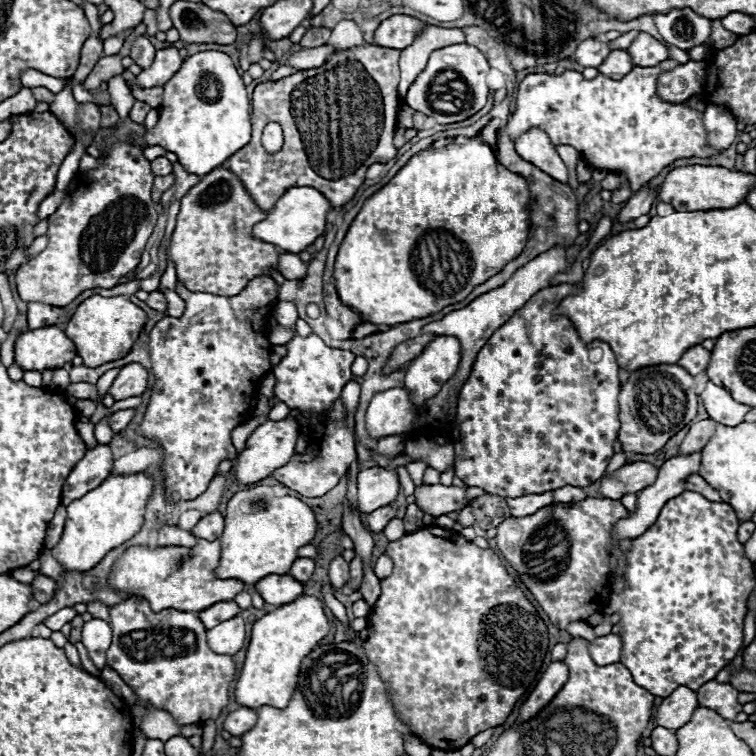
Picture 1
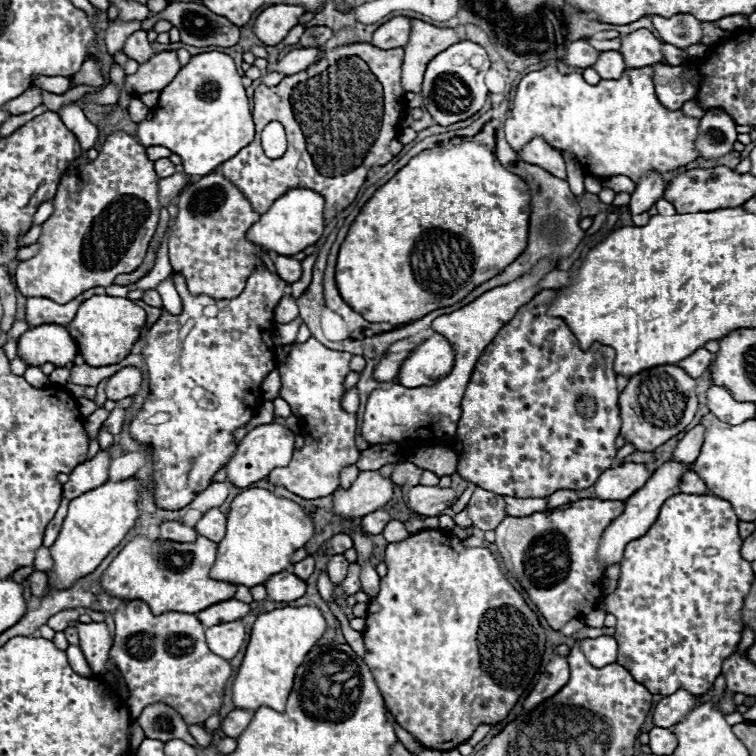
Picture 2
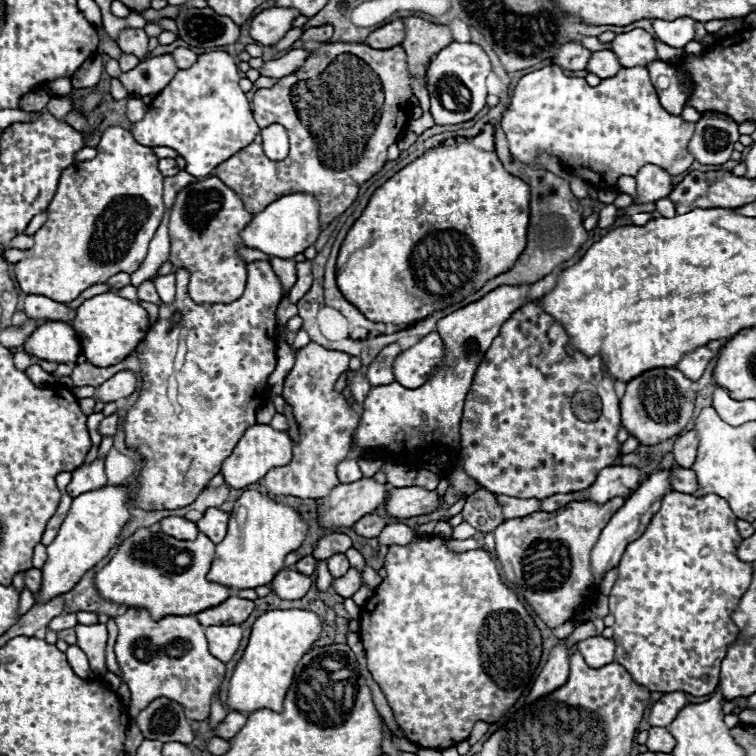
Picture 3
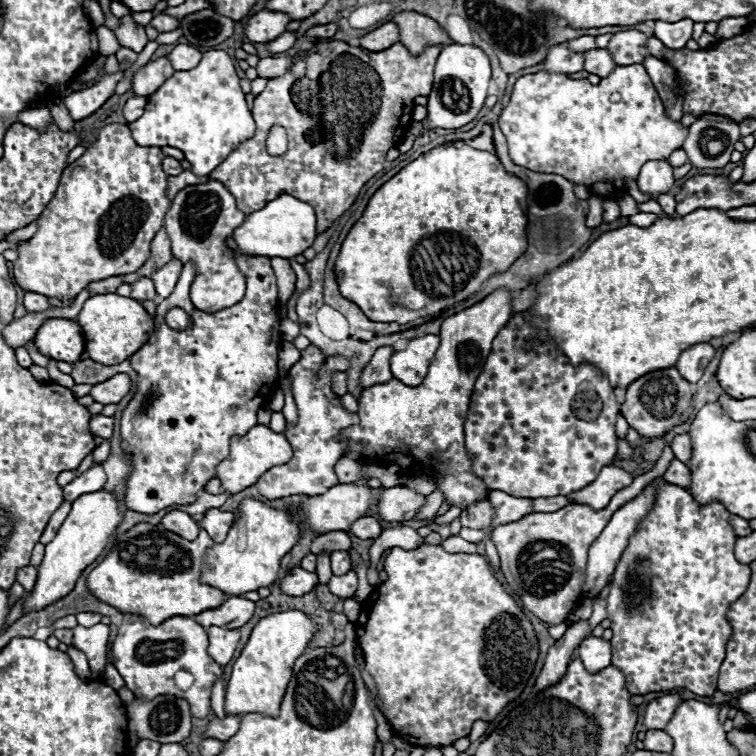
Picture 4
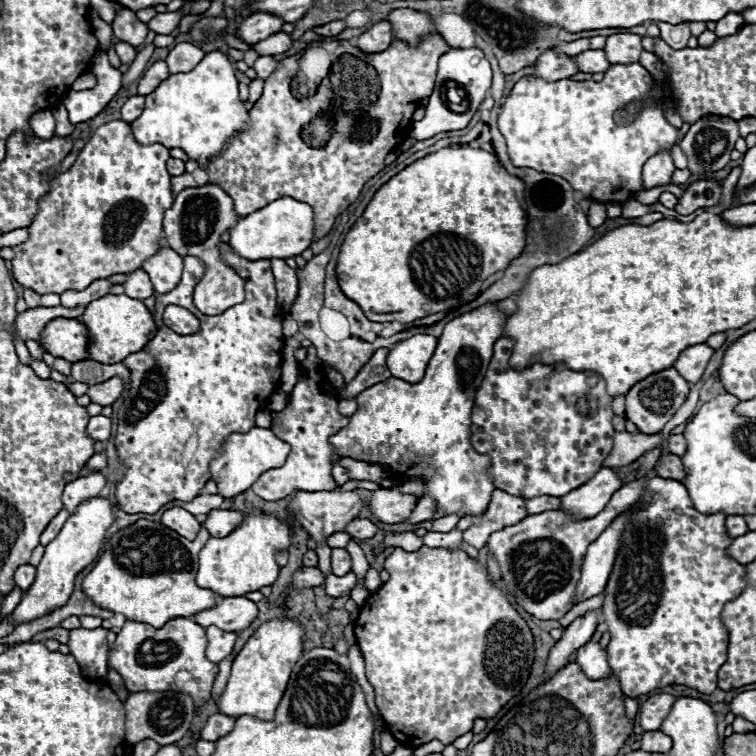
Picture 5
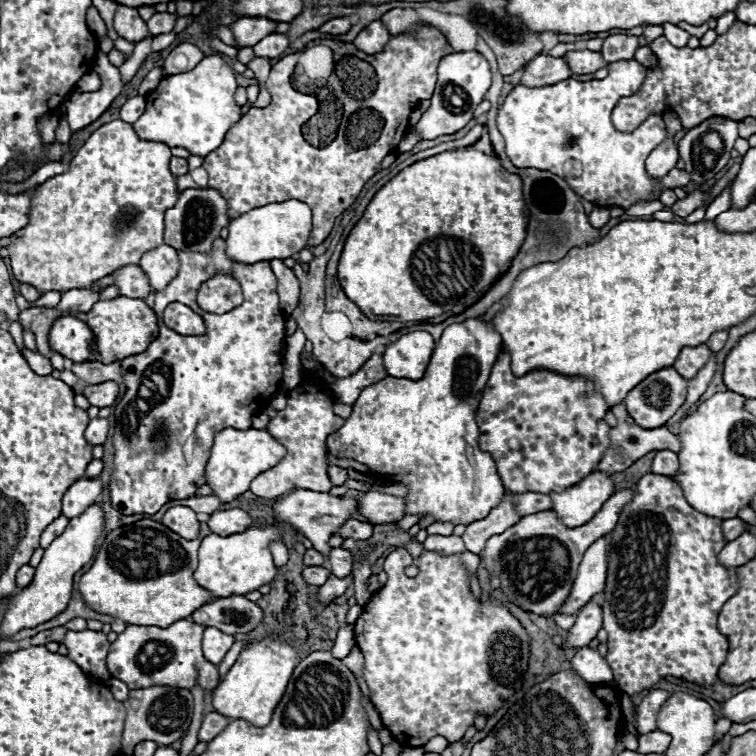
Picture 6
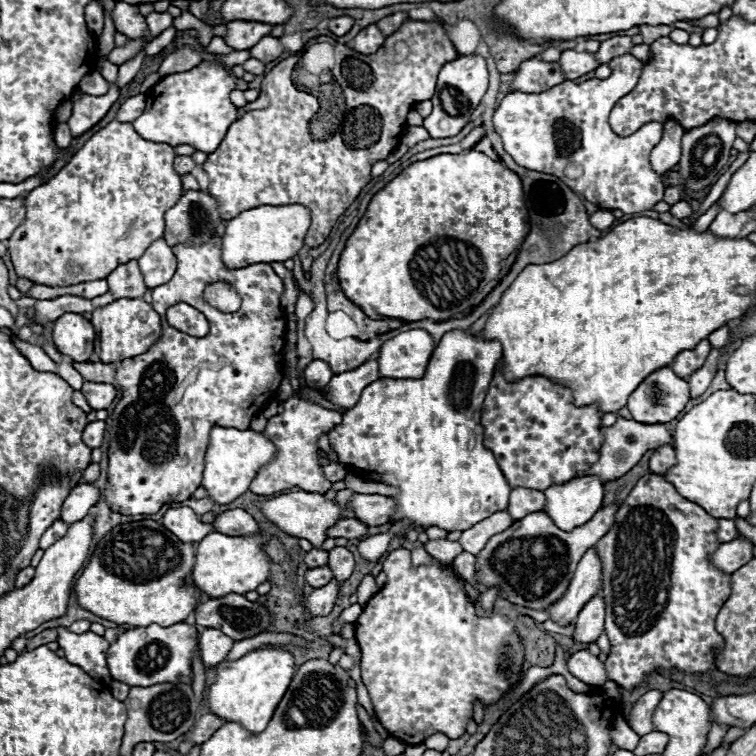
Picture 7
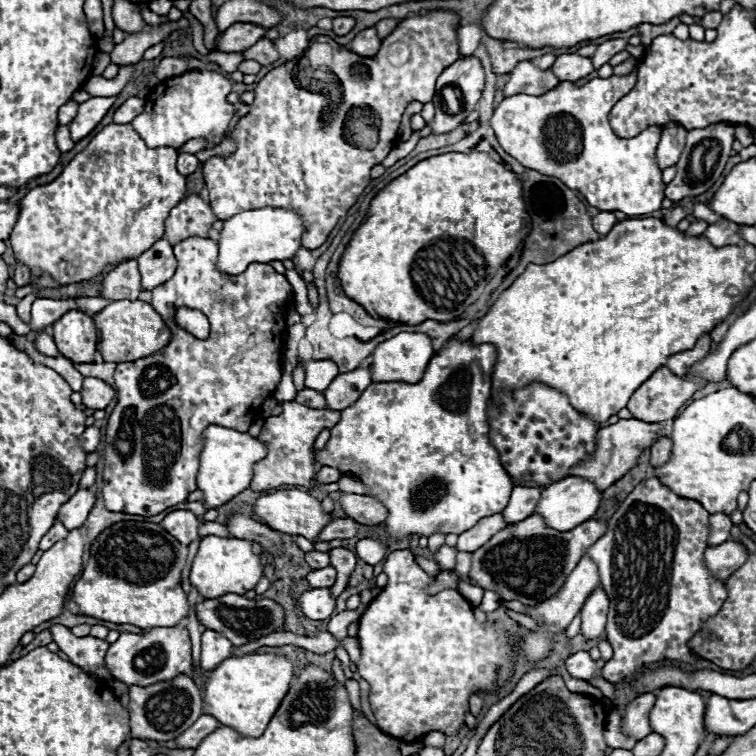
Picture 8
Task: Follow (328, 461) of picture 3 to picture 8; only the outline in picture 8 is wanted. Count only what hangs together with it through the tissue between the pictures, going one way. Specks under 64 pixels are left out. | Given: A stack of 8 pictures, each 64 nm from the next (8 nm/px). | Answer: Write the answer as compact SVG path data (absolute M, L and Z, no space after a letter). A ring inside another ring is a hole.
M294 400L284 402L282 414L266 418L266 424L260 432L260 440L268 444L268 456L260 460L260 464L256 464L250 488L254 492L270 492L270 490L278 490L280 486L304 486L310 490L324 486L322 482L316 480L318 468L314 460L314 440L324 428L332 428L338 422L340 422L338 410L316 410L302 406Z

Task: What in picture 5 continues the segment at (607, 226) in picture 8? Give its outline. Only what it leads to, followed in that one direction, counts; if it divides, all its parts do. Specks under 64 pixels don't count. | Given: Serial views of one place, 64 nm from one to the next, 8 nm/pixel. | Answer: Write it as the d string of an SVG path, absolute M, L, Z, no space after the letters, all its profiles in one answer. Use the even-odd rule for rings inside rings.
M592 202L590 204L590 212L588 212L588 224L596 228L596 226L604 224L604 220L606 220L606 208L604 208L604 204L602 202Z

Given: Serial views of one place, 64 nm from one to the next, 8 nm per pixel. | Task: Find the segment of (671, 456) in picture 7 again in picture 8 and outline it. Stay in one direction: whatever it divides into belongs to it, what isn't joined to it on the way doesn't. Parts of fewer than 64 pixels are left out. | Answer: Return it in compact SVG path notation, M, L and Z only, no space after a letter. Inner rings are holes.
M662 438L660 442L656 442L652 448L652 456L650 456L650 464L654 468L660 468L662 464L666 464L672 456L672 440L670 438Z

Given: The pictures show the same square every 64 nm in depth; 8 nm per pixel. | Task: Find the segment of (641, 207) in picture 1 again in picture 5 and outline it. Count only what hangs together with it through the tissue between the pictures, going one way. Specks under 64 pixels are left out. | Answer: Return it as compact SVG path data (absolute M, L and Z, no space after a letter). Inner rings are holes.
M660 152L660 156L648 158L648 162L644 164L644 170L642 170L642 186L644 186L644 190L670 184L670 178L672 178L674 170L676 168L672 164L670 152Z

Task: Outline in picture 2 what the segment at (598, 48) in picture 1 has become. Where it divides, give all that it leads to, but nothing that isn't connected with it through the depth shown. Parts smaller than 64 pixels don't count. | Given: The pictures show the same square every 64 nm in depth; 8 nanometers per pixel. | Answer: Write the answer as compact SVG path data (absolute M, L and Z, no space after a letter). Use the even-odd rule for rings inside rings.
M576 40L570 44L566 56L562 58L562 62L566 62L568 66L578 66L578 68L590 68L596 64L600 52L596 48L592 48L588 44L588 40Z

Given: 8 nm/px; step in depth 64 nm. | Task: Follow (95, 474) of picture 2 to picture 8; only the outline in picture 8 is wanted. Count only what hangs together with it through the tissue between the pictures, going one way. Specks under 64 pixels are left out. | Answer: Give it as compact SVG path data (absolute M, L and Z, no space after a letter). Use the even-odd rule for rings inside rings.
M78 488L78 492L66 502L62 504L60 512L58 512L58 520L68 528L78 528L80 524L86 522L92 506L96 502L96 492L90 488Z

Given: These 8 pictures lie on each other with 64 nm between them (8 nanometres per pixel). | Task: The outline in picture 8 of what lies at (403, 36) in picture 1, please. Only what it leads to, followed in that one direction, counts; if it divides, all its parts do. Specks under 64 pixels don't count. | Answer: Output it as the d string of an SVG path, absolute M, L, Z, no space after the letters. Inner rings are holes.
M366 28L346 48L356 52L356 54L360 54L360 56L374 56L378 52L378 48L380 48L380 42L382 40L378 38L376 30L374 28Z

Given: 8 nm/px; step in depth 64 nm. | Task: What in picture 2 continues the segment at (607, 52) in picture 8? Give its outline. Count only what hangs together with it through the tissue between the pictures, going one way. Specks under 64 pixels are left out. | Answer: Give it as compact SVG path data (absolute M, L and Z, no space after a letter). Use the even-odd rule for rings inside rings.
M636 30L624 36L620 54L624 56L626 64L630 68L640 68L640 64L658 64L664 60L662 54L662 42L654 38L650 30Z

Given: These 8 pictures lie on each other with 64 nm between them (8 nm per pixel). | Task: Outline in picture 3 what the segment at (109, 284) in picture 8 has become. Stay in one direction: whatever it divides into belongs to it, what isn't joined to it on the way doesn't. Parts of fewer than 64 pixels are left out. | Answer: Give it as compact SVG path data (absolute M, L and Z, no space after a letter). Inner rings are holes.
M142 282L140 286L138 286L138 300L146 300L146 302L152 302L152 304L162 304L162 300L158 298L158 294L156 294L156 288L154 288L154 284L152 282Z

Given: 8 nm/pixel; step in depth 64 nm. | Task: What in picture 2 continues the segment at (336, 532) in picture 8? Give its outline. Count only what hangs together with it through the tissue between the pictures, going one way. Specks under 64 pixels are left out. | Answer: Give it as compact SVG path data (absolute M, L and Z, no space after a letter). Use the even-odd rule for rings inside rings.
M376 510L376 512L370 512L362 518L360 522L360 528L366 532L366 534L380 534L384 530L384 526L390 522L390 514L388 510Z

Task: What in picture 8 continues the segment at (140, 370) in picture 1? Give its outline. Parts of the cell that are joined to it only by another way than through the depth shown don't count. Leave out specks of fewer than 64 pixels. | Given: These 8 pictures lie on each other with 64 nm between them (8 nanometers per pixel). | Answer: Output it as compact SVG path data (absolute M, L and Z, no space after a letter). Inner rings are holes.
M84 378L80 394L82 394L84 406L92 410L104 410L114 398L114 388L98 378Z

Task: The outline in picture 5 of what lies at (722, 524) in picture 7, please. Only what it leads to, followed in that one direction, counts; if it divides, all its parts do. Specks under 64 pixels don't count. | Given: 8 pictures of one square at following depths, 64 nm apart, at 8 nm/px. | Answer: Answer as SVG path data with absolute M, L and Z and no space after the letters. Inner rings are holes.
M726 516L726 528L728 528L728 534L730 534L732 538L744 536L744 532L750 532L742 516Z

